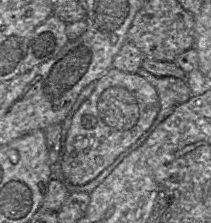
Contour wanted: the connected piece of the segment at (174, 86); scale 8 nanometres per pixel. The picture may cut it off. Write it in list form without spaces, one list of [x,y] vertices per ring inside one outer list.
[[[143,67],[137,73],[156,89],[160,101],[160,111],[151,127],[141,136],[143,137],[170,116],[176,107],[188,101],[192,97],[192,93],[186,79],[157,77]]]

